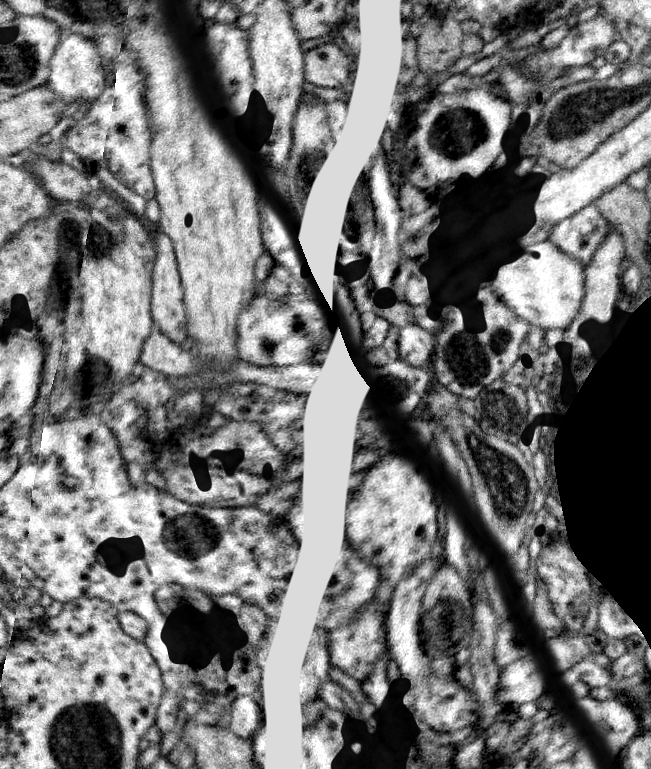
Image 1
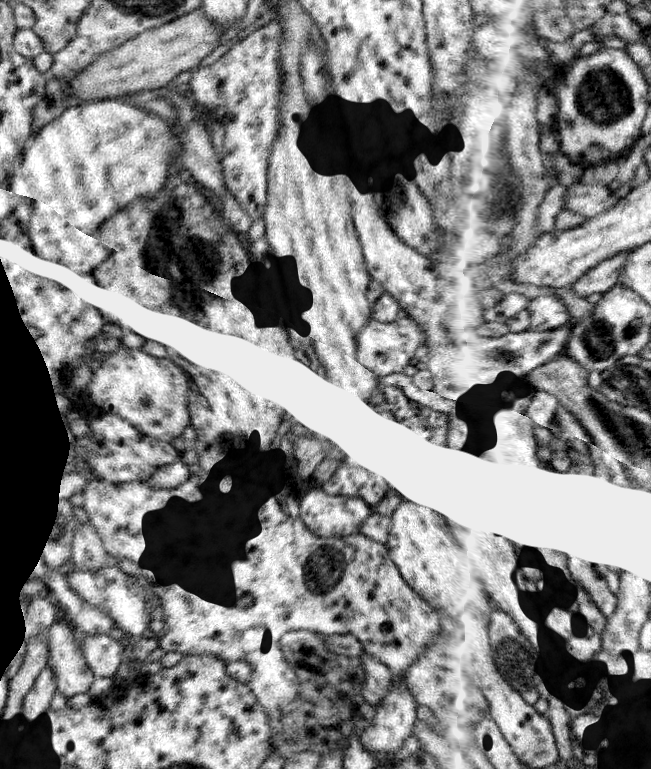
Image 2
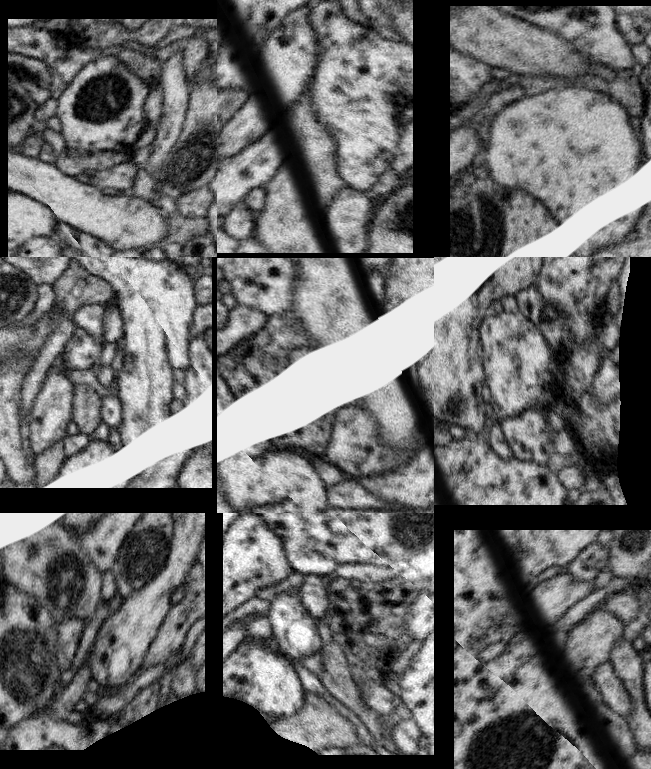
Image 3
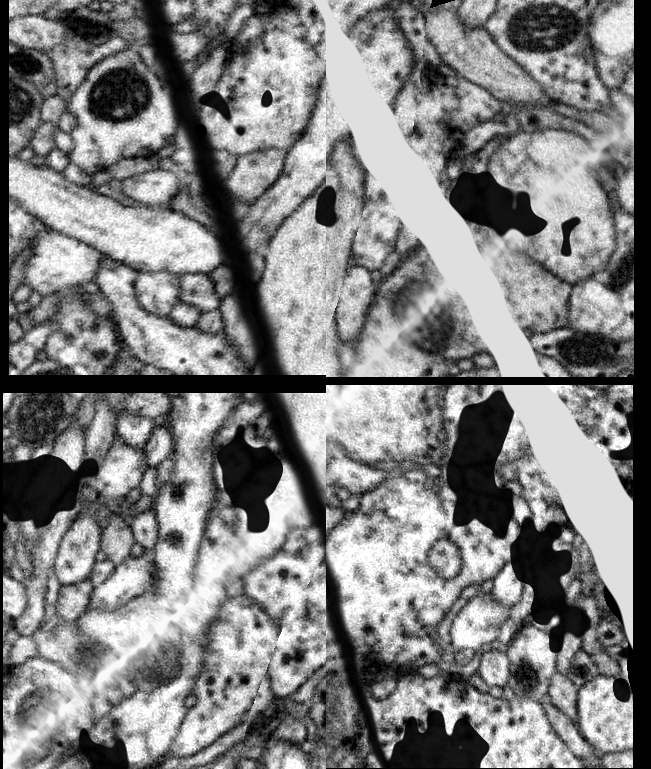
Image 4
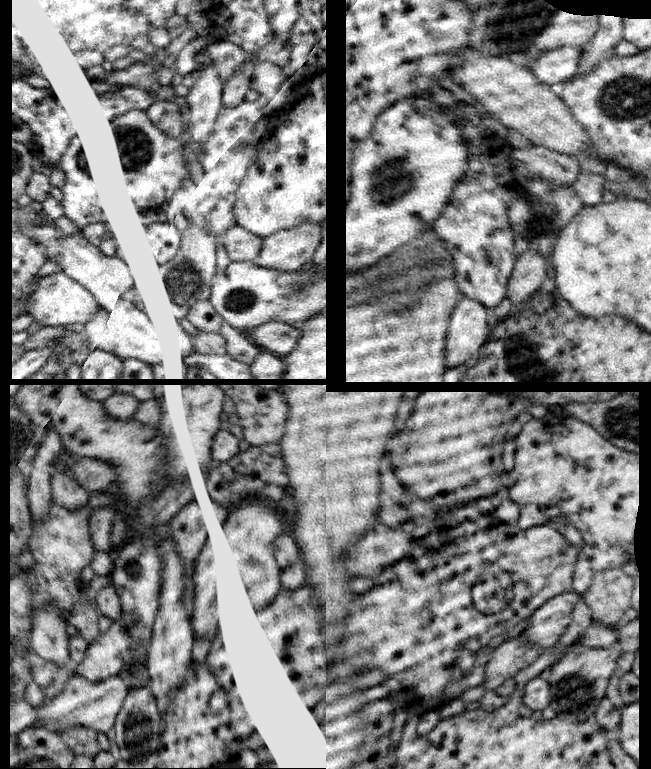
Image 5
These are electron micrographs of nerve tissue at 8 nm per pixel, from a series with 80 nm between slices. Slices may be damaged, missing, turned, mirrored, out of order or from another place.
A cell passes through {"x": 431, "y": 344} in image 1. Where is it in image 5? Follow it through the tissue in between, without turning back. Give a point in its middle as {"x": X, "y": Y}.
{"x": 99, "y": 372}

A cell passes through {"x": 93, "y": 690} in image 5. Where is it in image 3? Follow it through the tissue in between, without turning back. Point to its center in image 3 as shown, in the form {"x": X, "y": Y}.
{"x": 162, "y": 294}

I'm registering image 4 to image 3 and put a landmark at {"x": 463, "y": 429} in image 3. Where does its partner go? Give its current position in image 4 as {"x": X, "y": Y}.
{"x": 414, "y": 468}

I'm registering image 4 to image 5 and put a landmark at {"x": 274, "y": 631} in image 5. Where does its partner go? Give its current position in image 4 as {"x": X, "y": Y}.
{"x": 284, "y": 567}

